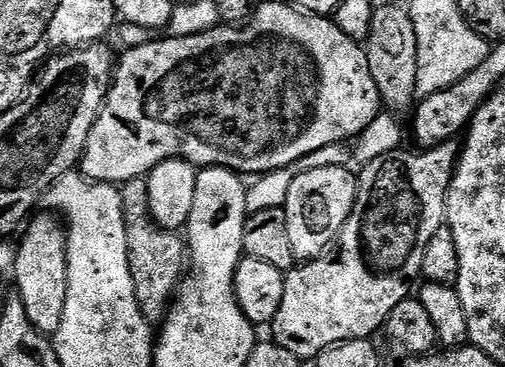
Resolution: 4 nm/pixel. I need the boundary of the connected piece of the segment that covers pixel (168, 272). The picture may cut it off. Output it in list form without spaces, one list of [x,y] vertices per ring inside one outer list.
[[[144,178],[131,179],[120,187],[125,231],[127,235],[128,264],[135,284],[136,301],[145,319],[161,319],[173,294],[178,291],[187,270],[187,244],[172,231],[159,228],[150,214],[149,183]]]

